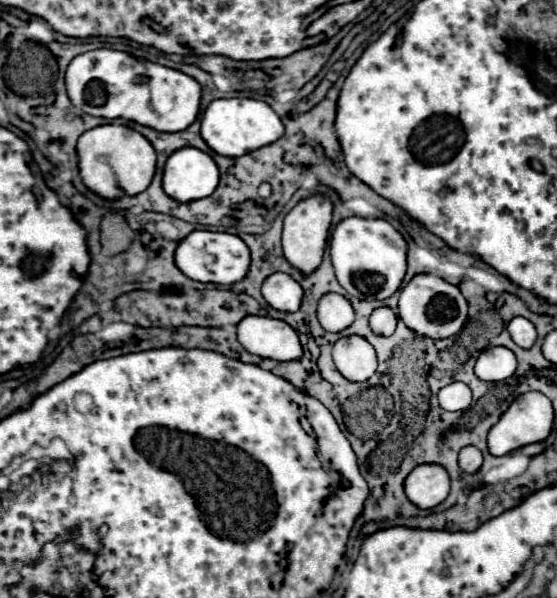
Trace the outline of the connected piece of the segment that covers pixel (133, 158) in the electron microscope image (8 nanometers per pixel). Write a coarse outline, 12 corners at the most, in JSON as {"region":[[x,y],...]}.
{"region":[[138,131],[80,135],[82,183],[102,199],[144,191],[156,151]]}

